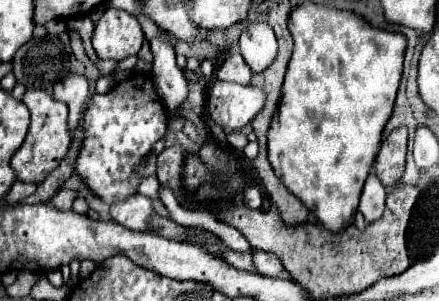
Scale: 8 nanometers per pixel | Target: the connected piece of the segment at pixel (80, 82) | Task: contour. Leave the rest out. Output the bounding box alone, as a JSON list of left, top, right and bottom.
[53,75,89,131]

